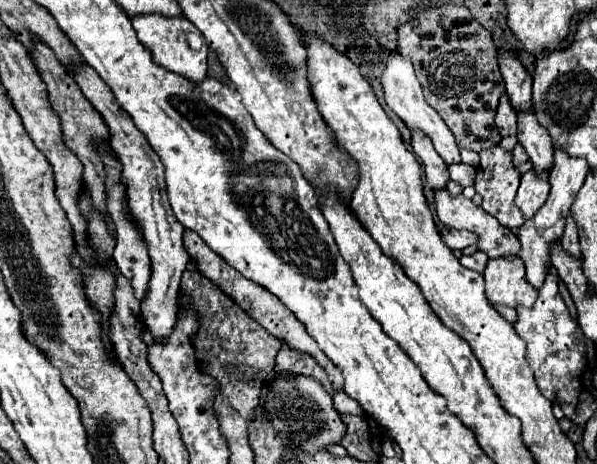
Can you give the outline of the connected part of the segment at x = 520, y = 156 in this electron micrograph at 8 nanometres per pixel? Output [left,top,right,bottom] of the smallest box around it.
[514,143,532,173]

